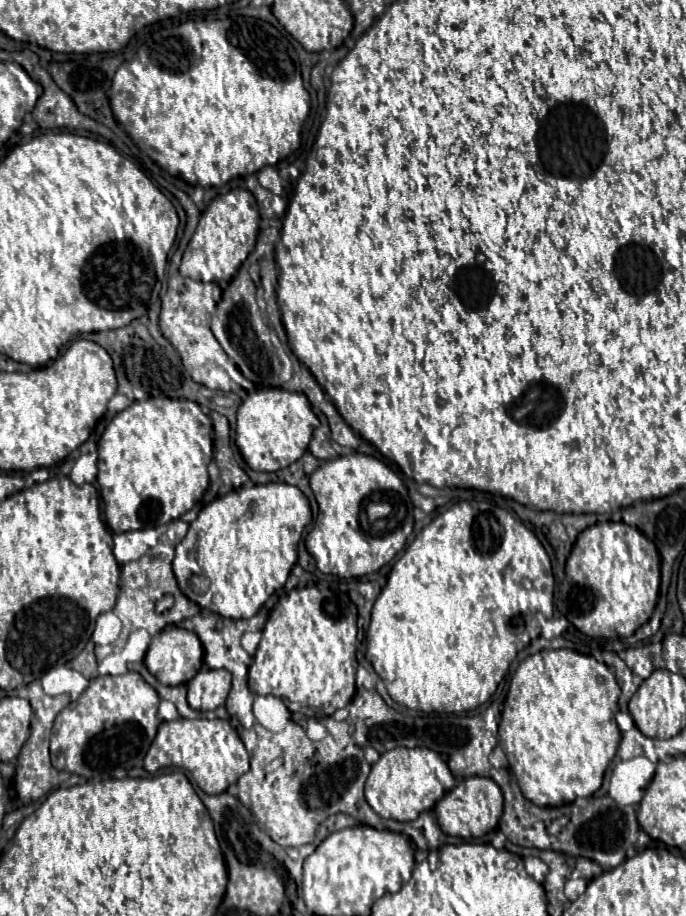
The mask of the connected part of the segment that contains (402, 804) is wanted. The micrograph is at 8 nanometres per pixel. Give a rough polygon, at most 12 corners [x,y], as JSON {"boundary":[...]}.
{"boundary":[[394,748],[366,780],[380,818],[416,820],[454,788],[430,748]]}

